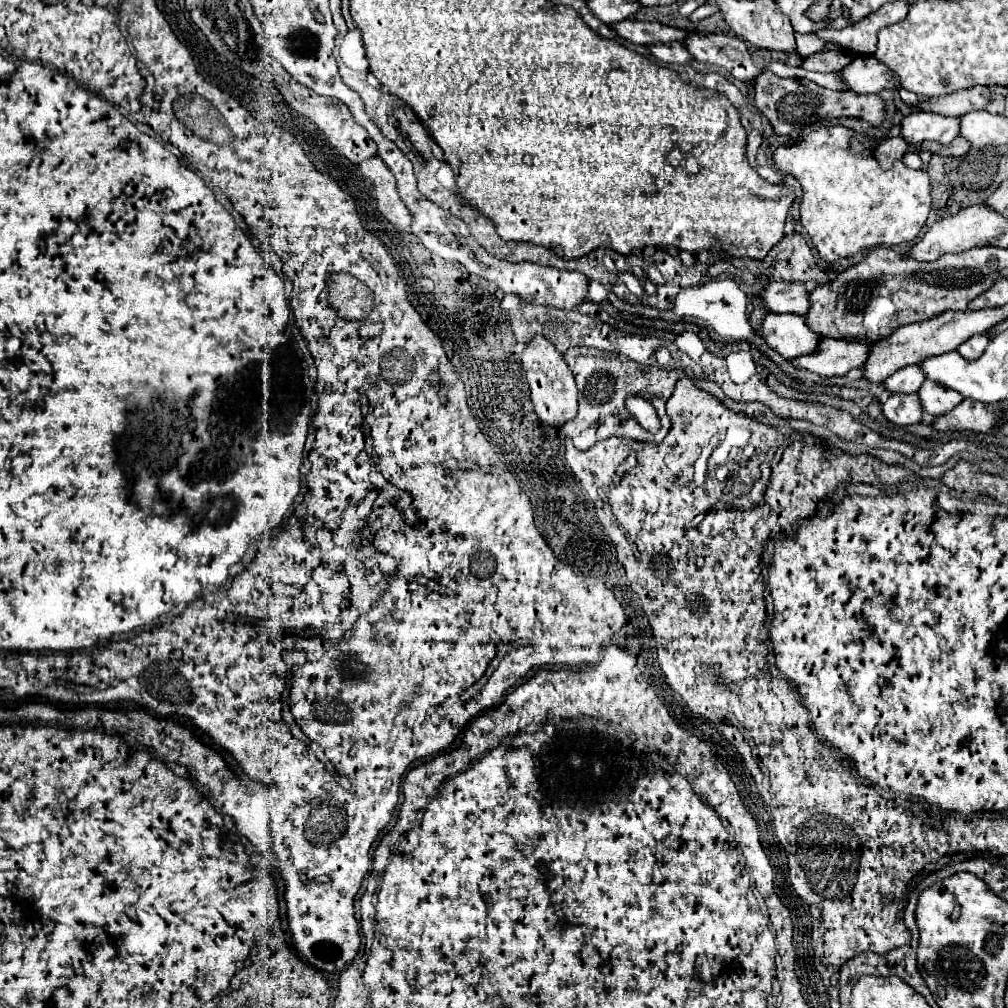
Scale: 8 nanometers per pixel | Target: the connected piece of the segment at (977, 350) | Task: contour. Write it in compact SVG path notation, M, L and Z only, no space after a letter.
M981 334L981 336L971 336L967 342L963 342L963 344L957 348L957 352L959 352L963 358L967 358L967 360L975 360L975 358L979 358L979 356L983 354L983 350L987 348L987 342L989 342L989 338L987 338L985 334Z

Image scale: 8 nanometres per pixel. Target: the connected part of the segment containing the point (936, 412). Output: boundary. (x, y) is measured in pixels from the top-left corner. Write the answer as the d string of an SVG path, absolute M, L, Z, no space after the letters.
M925 380L917 394L921 398L923 410L931 416L941 416L941 414L951 412L963 400L963 396L959 392L949 390L949 388L941 386L937 382L931 382L931 380Z

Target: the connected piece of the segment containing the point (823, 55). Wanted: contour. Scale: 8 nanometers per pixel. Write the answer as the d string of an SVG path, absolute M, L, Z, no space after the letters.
M831 48L831 50L811 54L809 58L805 58L805 62L801 66L805 70L815 70L815 72L837 72L837 70L843 70L853 58L855 58L855 54L849 50Z

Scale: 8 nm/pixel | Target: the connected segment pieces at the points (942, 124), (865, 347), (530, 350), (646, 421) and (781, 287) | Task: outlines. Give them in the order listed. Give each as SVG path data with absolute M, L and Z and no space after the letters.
M917 112L901 120L901 136L909 144L937 140L947 146L953 138L959 136L959 122L959 118L941 116L935 112Z
M821 338L817 350L803 358L791 360L795 366L817 372L819 376L845 376L853 368L861 368L869 356L871 344L857 340Z
M535 334L527 342L523 356L521 356L521 364L525 370L531 400L533 400L539 420L553 428L559 428L565 422L569 422L569 418L575 418L575 414L577 414L577 386L575 386L573 372L569 370L563 356L559 352L555 352L555 346L545 336Z
M629 398L627 400L627 410L631 410L631 416L647 430L657 432L659 430L659 418L651 406L651 402L643 398Z
M771 282L761 292L761 298L765 306L775 314L807 314L811 306L809 292L803 282Z

